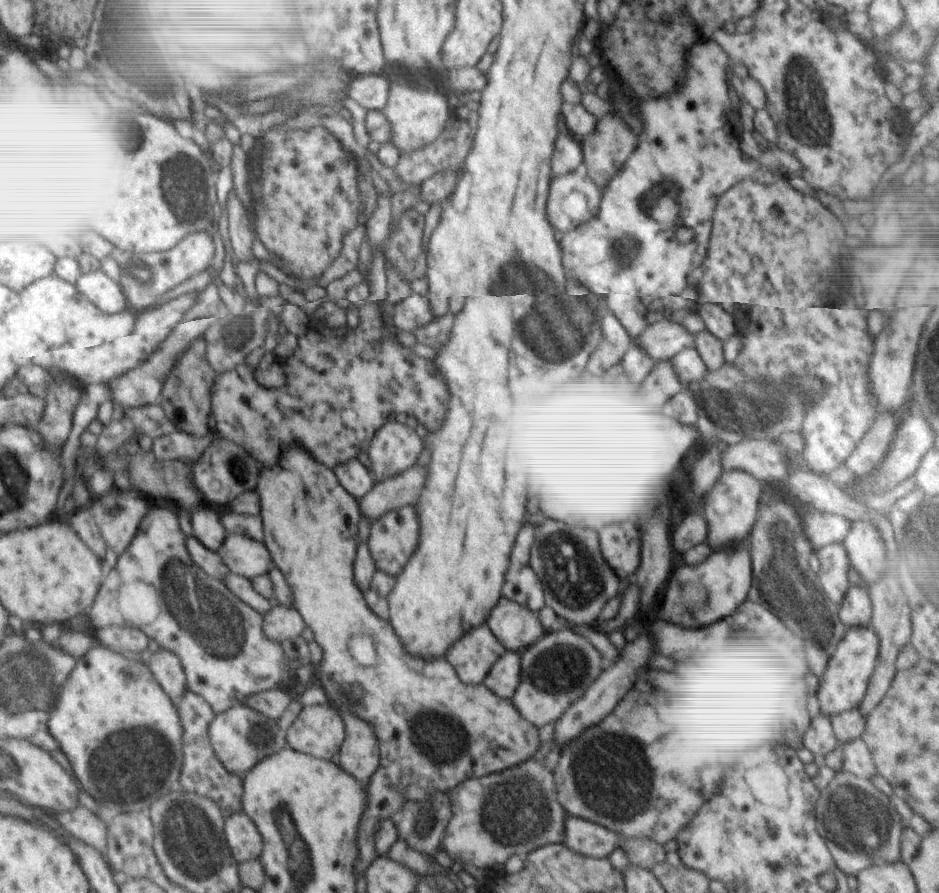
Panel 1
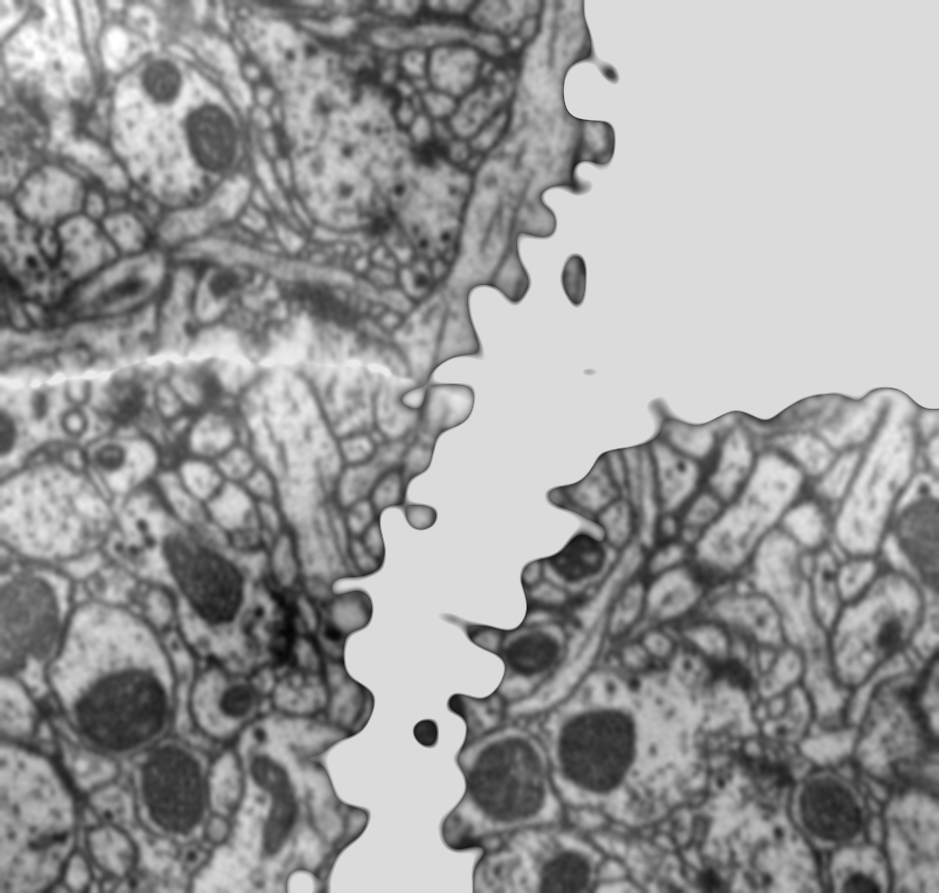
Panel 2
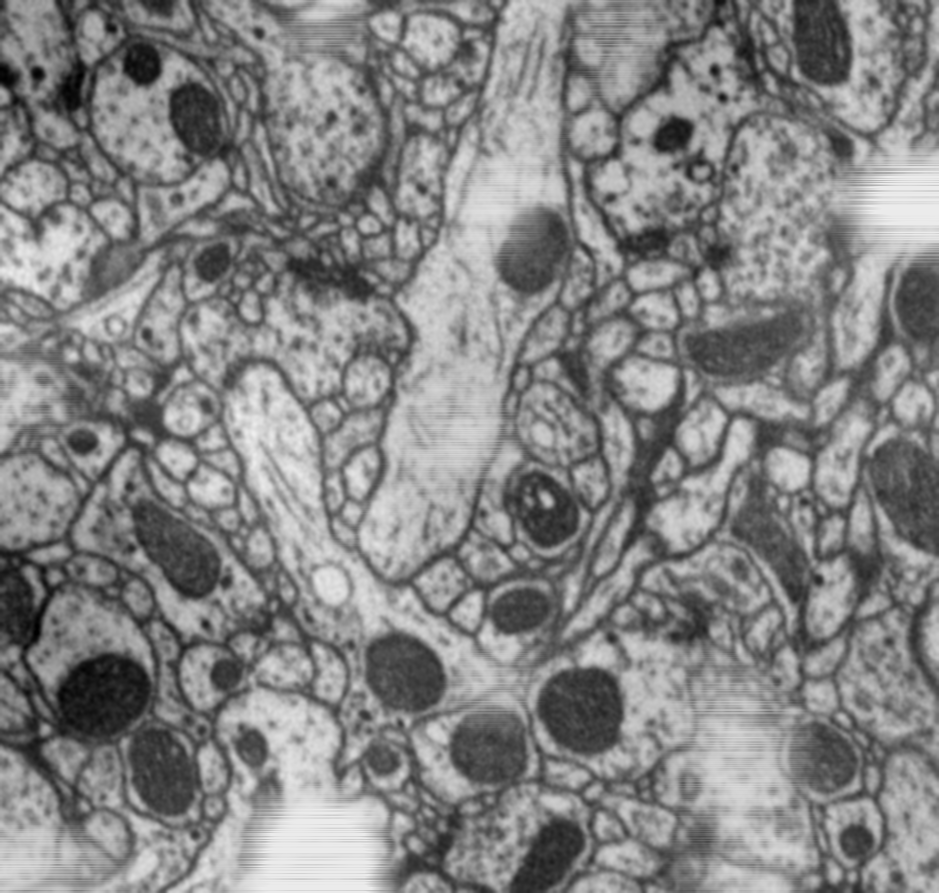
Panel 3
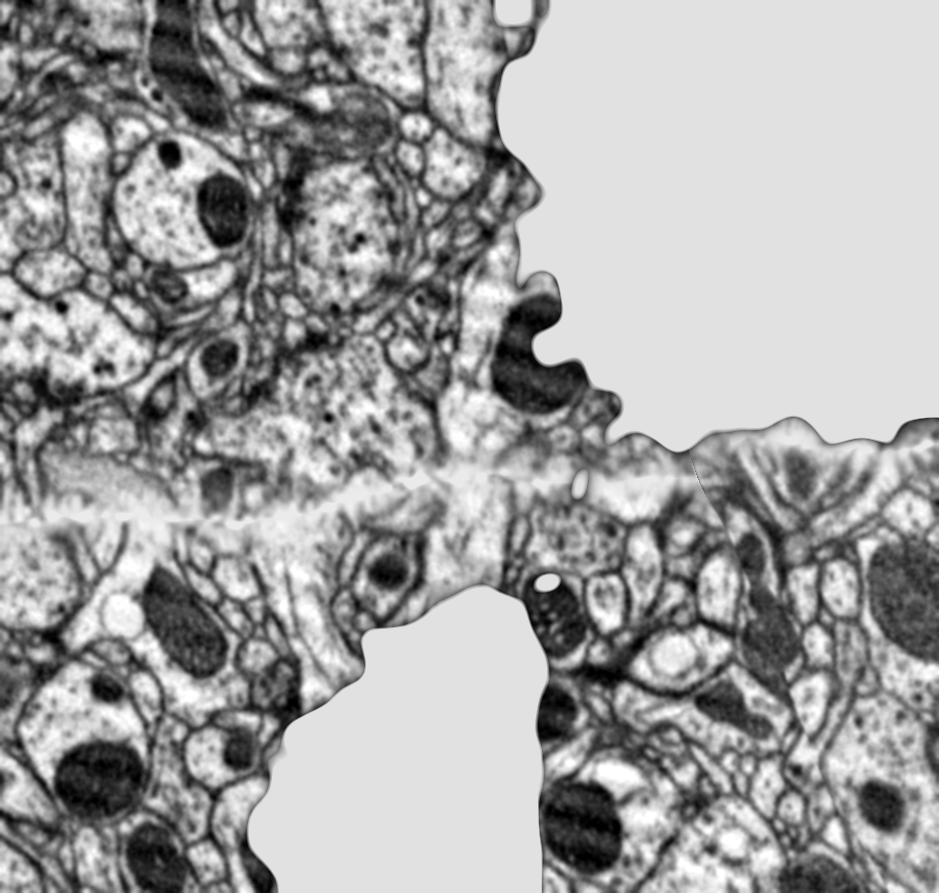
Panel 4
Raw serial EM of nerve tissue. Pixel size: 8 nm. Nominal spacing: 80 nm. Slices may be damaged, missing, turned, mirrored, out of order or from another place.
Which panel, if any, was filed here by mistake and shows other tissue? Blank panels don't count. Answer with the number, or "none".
none

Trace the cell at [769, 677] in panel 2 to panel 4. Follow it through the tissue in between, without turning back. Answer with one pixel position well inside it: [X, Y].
[768, 785]

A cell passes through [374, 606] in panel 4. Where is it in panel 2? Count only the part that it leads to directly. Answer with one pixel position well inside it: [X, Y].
[387, 497]

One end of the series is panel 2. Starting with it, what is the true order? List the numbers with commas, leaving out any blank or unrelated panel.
2, 3, 1, 4

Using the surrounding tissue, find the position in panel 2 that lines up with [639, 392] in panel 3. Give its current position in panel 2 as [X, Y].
[672, 435]

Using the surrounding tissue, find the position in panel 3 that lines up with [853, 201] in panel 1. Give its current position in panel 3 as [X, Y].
[871, 138]

